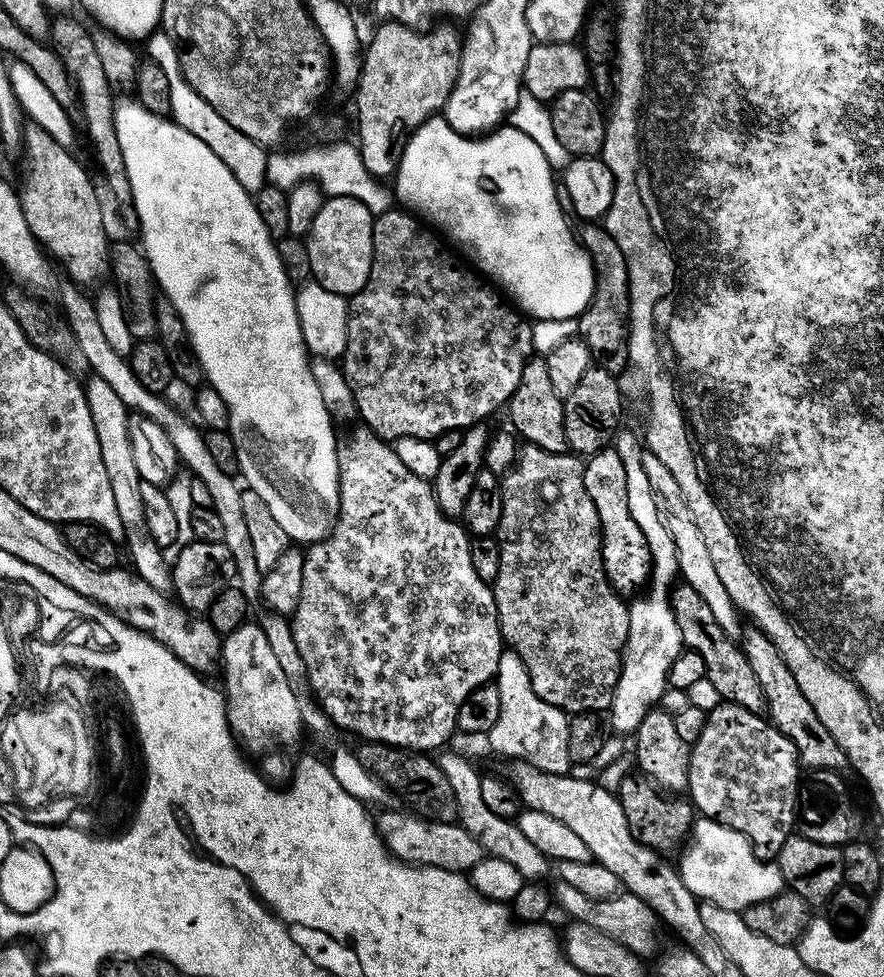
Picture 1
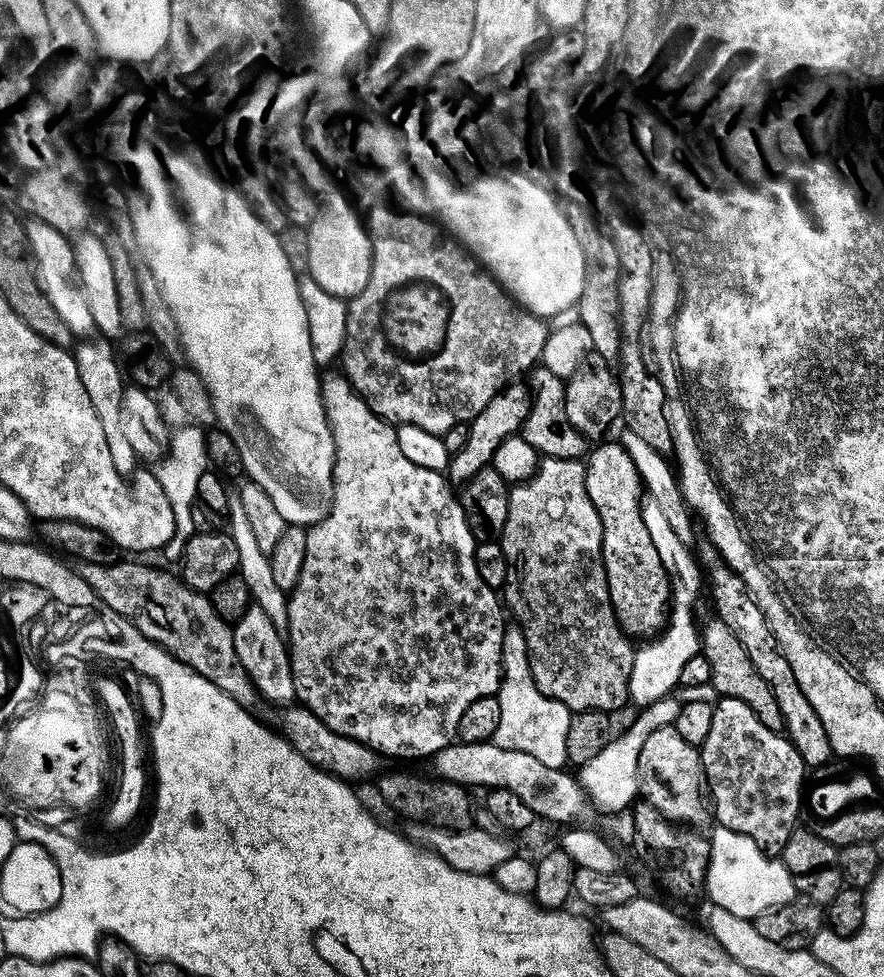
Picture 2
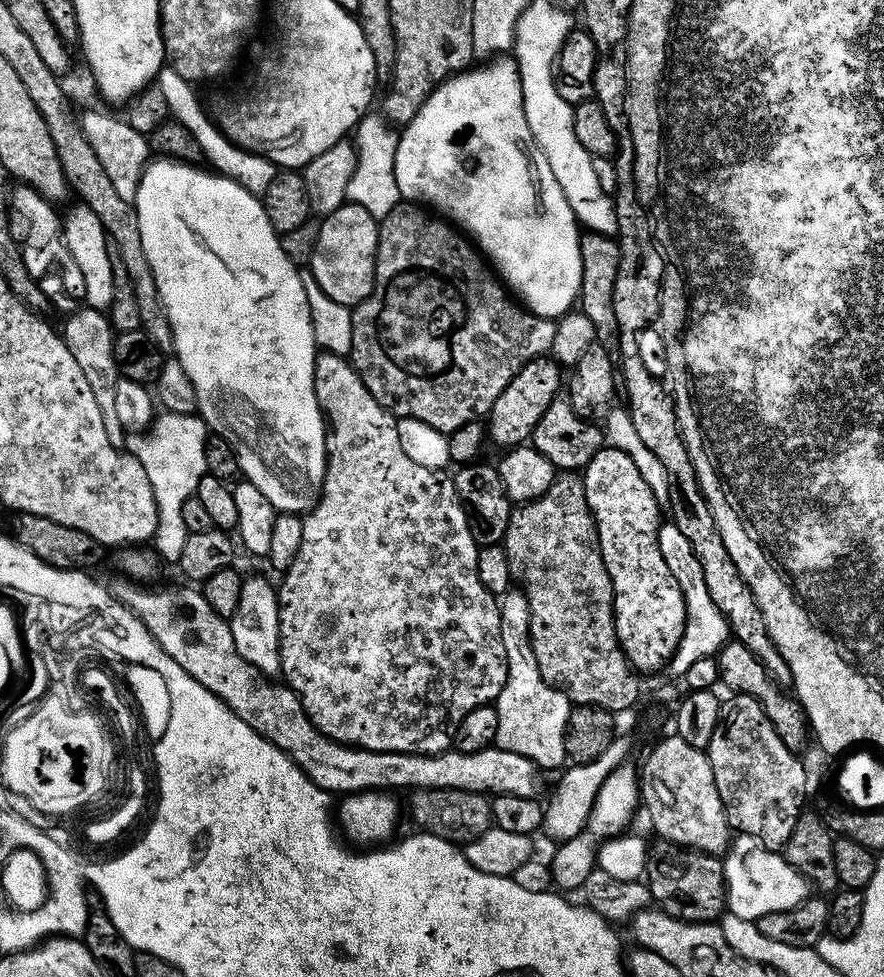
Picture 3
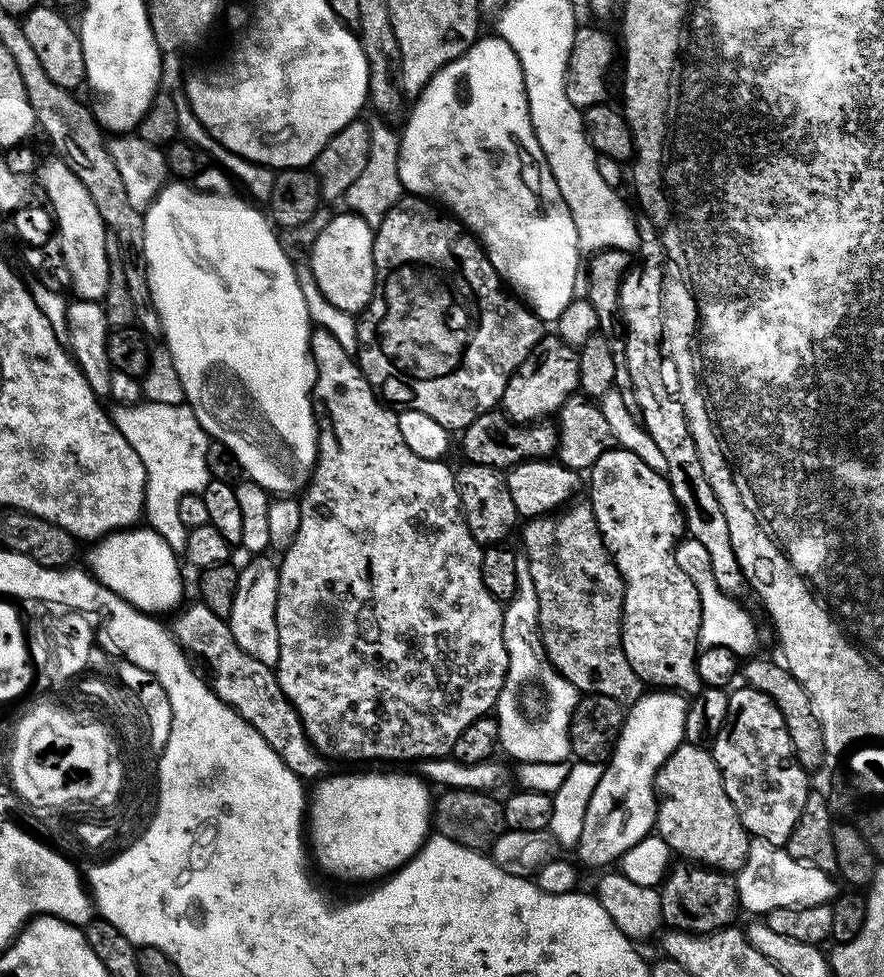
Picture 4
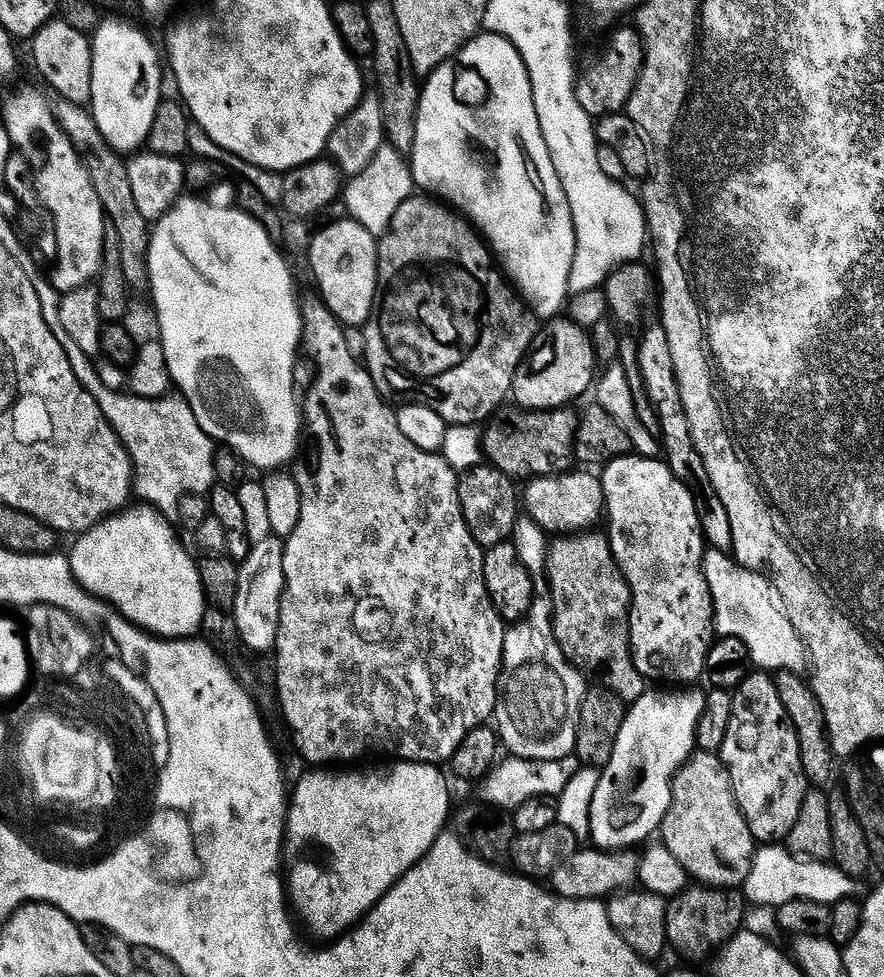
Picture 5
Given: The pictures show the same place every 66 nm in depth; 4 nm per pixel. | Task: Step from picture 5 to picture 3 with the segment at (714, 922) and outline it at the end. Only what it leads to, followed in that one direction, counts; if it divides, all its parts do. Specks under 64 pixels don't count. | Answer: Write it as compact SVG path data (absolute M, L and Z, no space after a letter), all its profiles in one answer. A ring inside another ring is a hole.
M657 839L655 843L651 845L646 869L646 883L652 891L655 907L688 924L715 921L726 908L723 859L710 852L698 852L693 847L680 847L668 840Z

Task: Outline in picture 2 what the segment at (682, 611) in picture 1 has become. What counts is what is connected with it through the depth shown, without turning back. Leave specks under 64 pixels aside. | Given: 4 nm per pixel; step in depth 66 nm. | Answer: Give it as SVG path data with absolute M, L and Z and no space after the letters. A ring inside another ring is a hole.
M711 618L702 624L700 632L700 646L702 655L710 664L711 678L709 680L717 695L738 698L746 702L756 714L759 721L767 729L781 733L784 730L783 716L778 708L778 702L770 690L770 686L761 678L760 674L750 662L744 646L740 644L738 638L730 631L730 627L723 624L720 619Z

